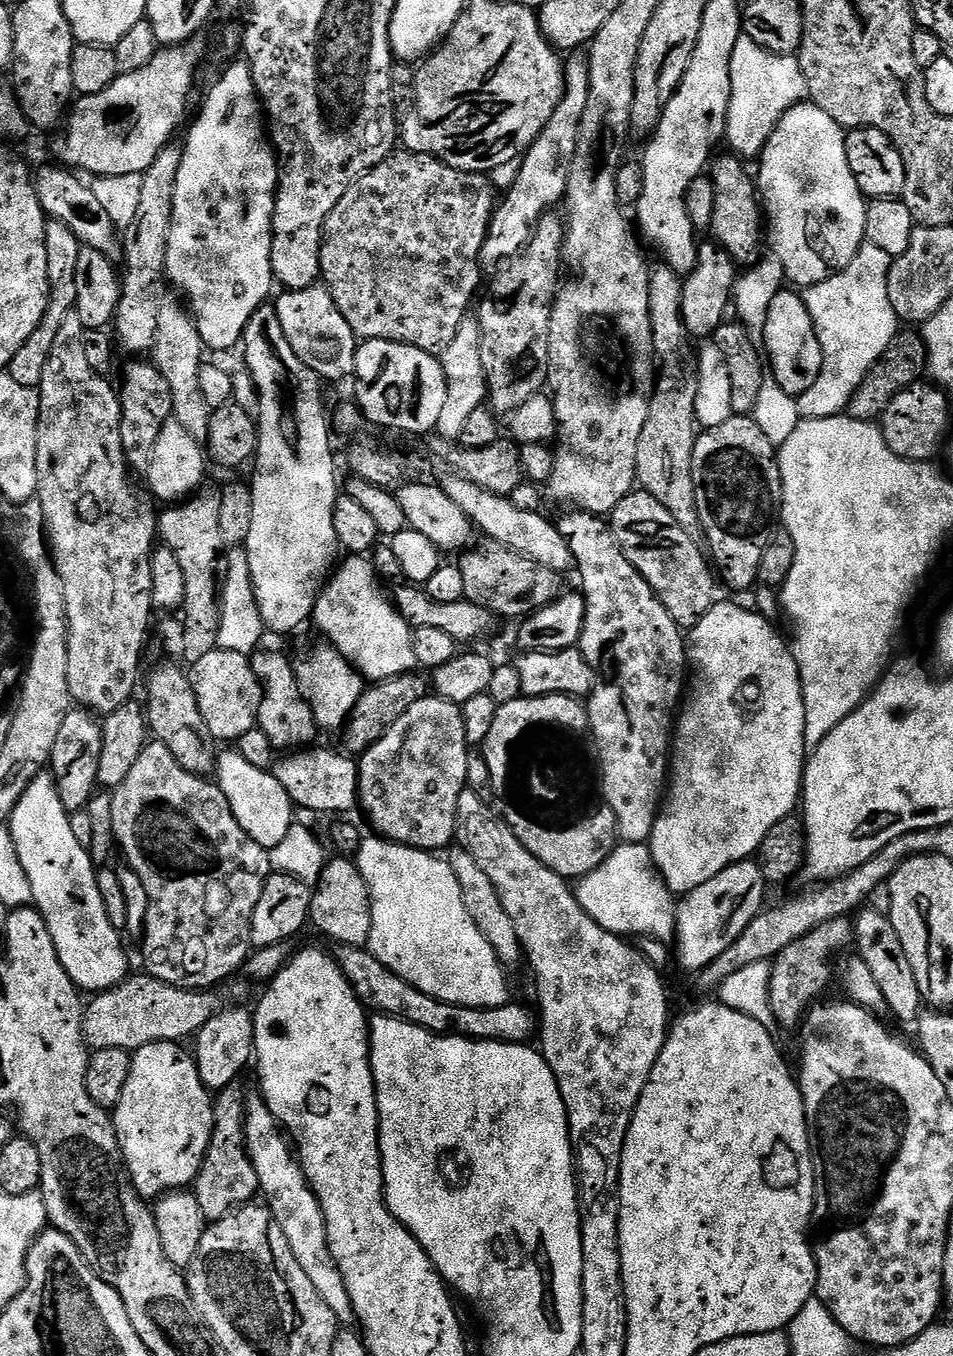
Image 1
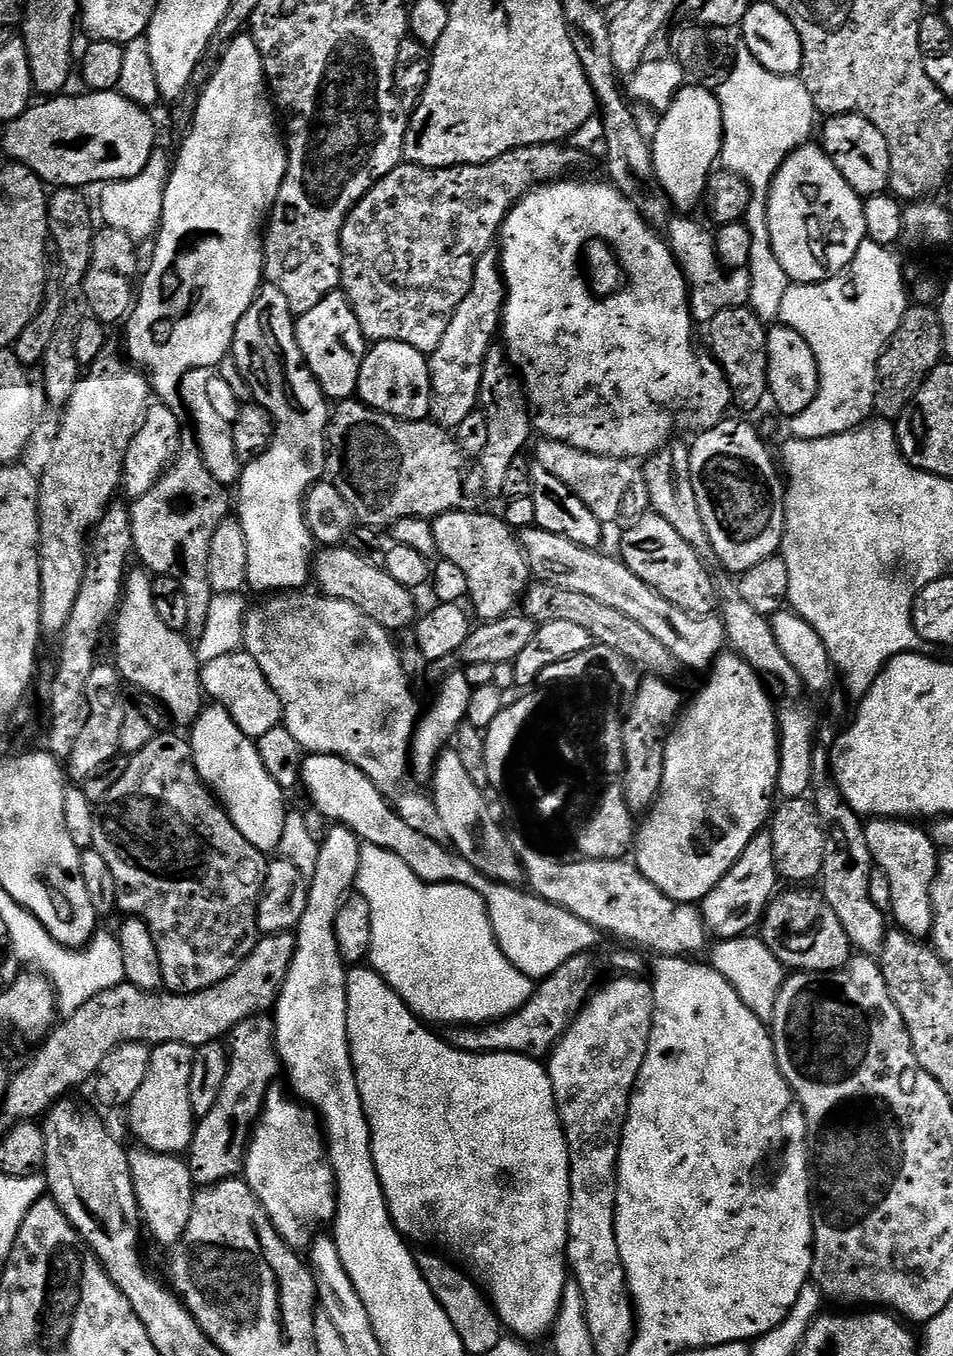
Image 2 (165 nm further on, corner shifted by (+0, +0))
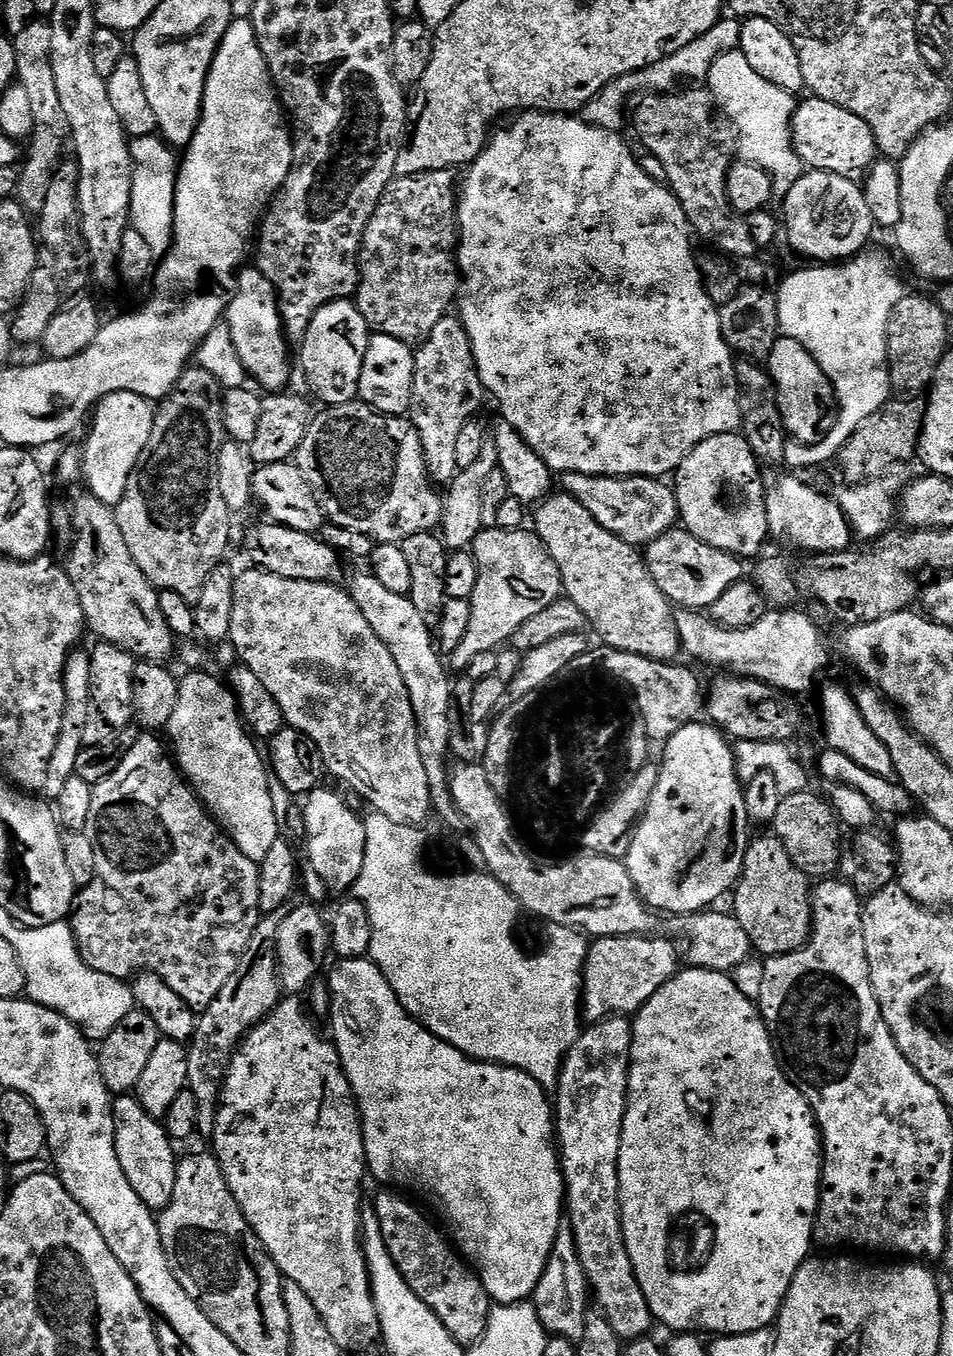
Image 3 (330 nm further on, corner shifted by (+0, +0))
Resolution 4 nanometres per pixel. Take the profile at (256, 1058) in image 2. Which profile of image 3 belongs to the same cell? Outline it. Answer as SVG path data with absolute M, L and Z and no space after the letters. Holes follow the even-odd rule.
M280 914L261 915L250 942L246 942L246 954L238 962L238 970L230 974L226 986L218 990L218 998L210 1002L208 1008L199 1013L196 1032L190 1041L188 1053L188 1088L198 1102L196 1131L204 1138L211 1138L216 1125L216 1109L220 1106L220 1091L224 1085L224 1075L232 1061L232 1055L239 1048L252 1029L257 1028L282 999L280 971L276 961L278 946L278 926L282 926L284 916Z

